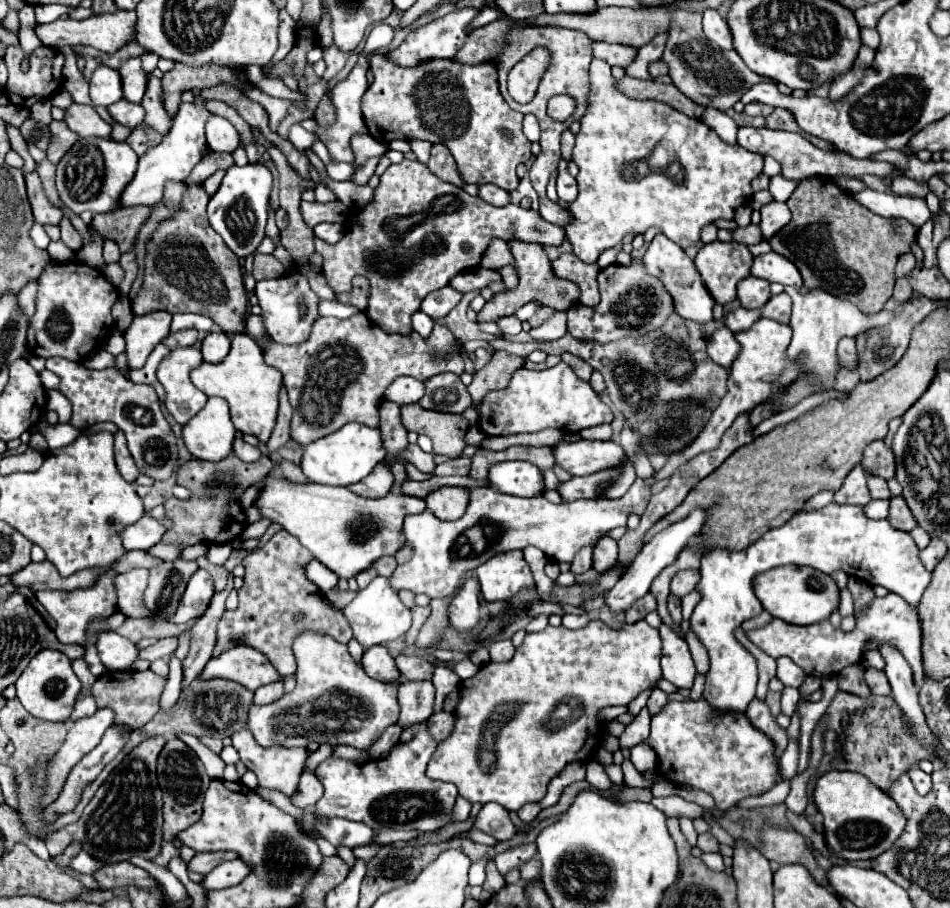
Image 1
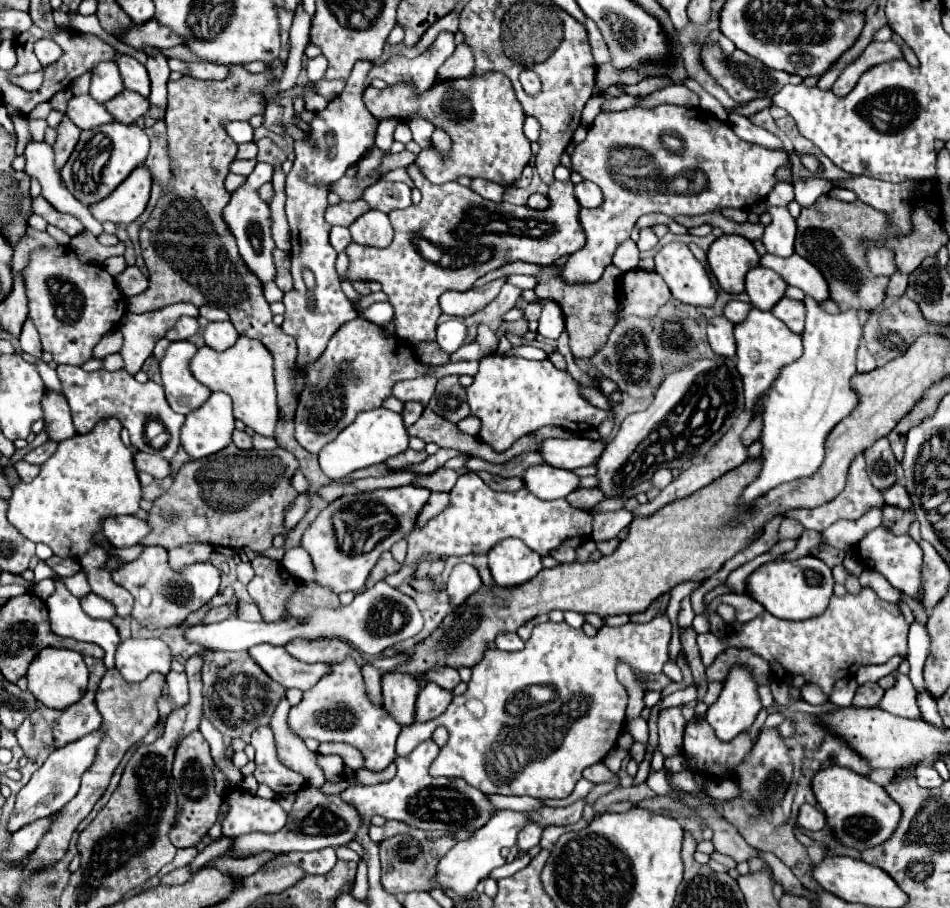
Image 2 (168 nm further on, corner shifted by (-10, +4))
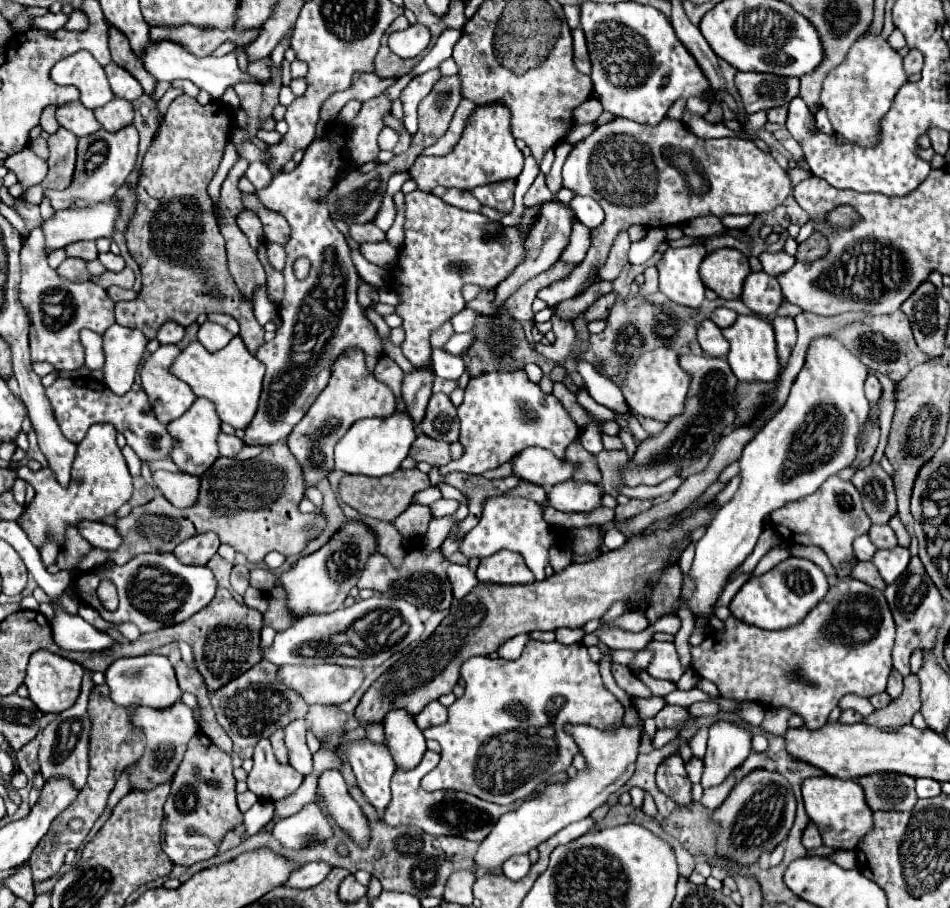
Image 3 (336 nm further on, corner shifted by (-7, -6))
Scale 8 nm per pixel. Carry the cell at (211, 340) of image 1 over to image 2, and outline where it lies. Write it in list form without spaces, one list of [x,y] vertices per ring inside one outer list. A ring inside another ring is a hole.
[[[210,322],[206,328],[204,328],[204,340],[206,340],[206,346],[222,352],[222,350],[228,350],[238,338],[238,332],[236,328],[232,326],[232,322]]]

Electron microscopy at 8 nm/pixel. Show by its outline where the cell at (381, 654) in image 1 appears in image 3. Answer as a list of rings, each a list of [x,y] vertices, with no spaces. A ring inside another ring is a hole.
[[[399,708],[389,710],[383,718],[385,726],[385,742],[391,750],[391,756],[399,768],[413,768],[417,760],[421,760],[423,752],[427,750],[425,738],[417,728],[413,716]]]

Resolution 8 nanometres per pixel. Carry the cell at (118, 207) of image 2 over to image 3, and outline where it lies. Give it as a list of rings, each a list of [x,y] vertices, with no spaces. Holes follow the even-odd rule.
[[[115,198],[105,204],[59,210],[51,220],[43,222],[47,252],[79,240],[111,238],[119,214],[121,208]]]

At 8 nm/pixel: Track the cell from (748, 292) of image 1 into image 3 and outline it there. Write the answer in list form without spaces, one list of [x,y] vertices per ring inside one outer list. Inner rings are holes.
[[[763,270],[751,272],[745,278],[741,300],[747,308],[751,308],[757,316],[763,316],[763,318],[769,314],[775,314],[777,308],[783,304],[783,296],[777,280],[765,274]]]

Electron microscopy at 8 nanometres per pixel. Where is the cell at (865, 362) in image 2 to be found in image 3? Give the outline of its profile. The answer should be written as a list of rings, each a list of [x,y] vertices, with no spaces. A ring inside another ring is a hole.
[[[869,374],[865,380],[865,396],[869,402],[877,402],[881,396],[881,384],[875,374]]]

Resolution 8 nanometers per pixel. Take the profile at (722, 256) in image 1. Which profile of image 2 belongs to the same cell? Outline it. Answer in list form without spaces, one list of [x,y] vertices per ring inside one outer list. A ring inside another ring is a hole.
[[[722,234],[708,248],[708,264],[722,290],[740,294],[744,292],[746,272],[760,266],[760,256],[744,236]]]

